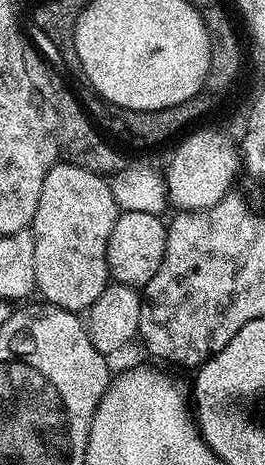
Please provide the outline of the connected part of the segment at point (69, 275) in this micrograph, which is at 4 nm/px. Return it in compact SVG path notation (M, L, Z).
M67 163L53 165L42 183L42 195L38 195L38 207L34 211L34 219L30 226L34 239L36 289L44 296L41 298L47 304L79 314L89 310L102 295L110 284L106 247L110 231L114 231L117 216L118 206L112 194L112 186L101 174L91 173L82 167Z

